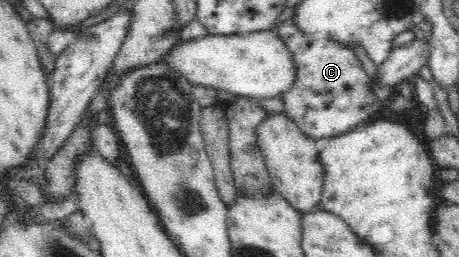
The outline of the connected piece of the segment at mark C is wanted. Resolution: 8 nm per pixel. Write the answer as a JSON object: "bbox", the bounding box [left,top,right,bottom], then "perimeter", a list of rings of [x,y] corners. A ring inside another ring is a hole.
{"bbox":[278,19,382,140],"perimeter":[[[286,19],[278,29],[296,68],[292,87],[279,95],[284,103],[283,113],[296,122],[304,135],[315,140],[336,137],[368,123],[368,119],[380,111],[382,102],[372,92],[369,77],[354,50],[328,35],[304,34],[294,20]]]}

